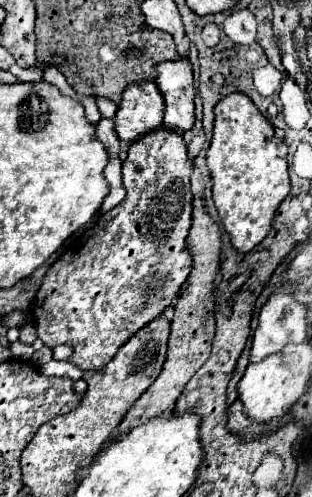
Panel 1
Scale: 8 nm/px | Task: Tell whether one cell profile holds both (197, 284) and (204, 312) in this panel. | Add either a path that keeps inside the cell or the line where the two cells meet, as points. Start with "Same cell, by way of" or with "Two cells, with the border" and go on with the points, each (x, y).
Same cell, by way of (201, 298)

